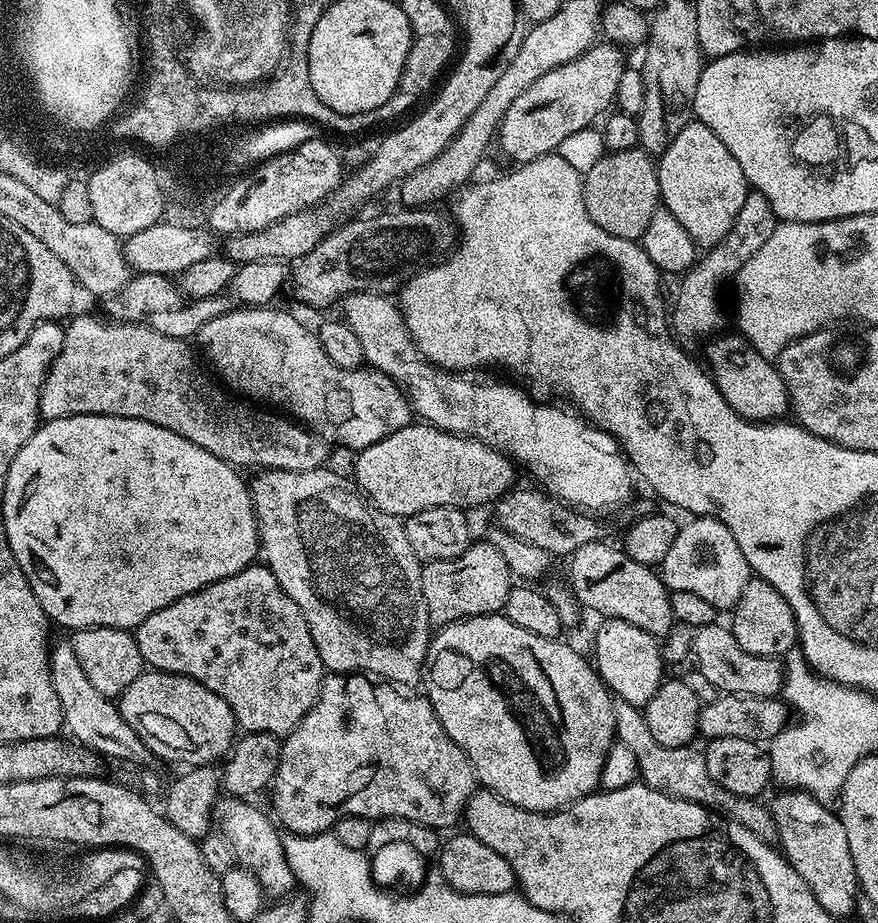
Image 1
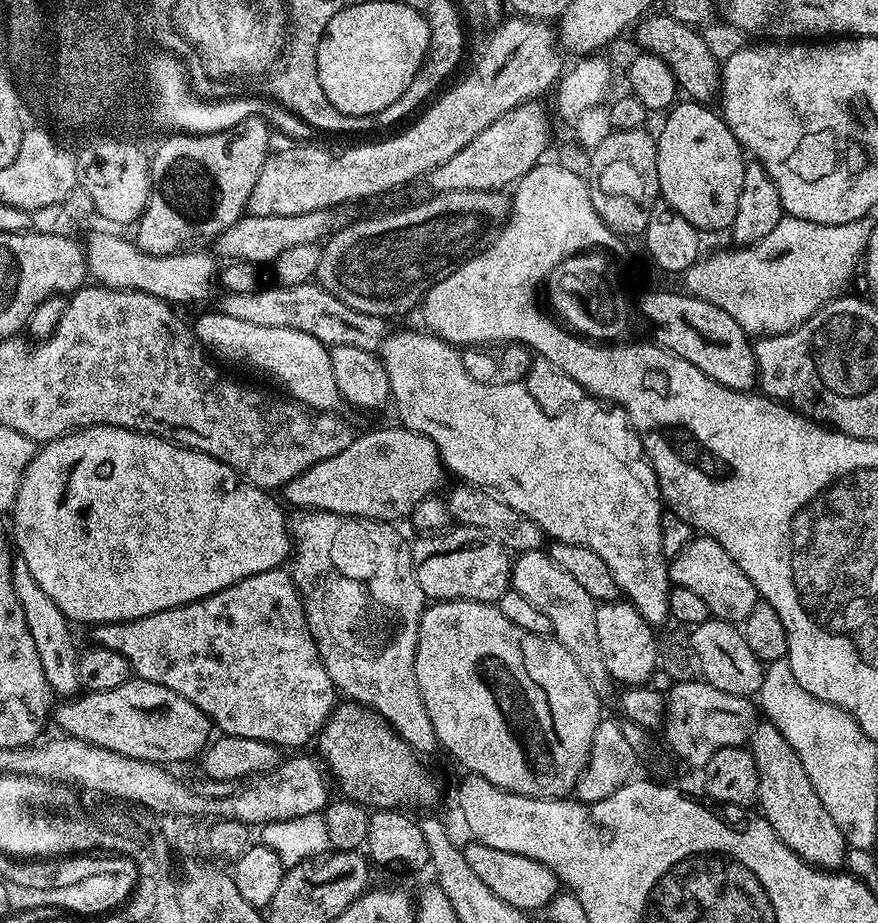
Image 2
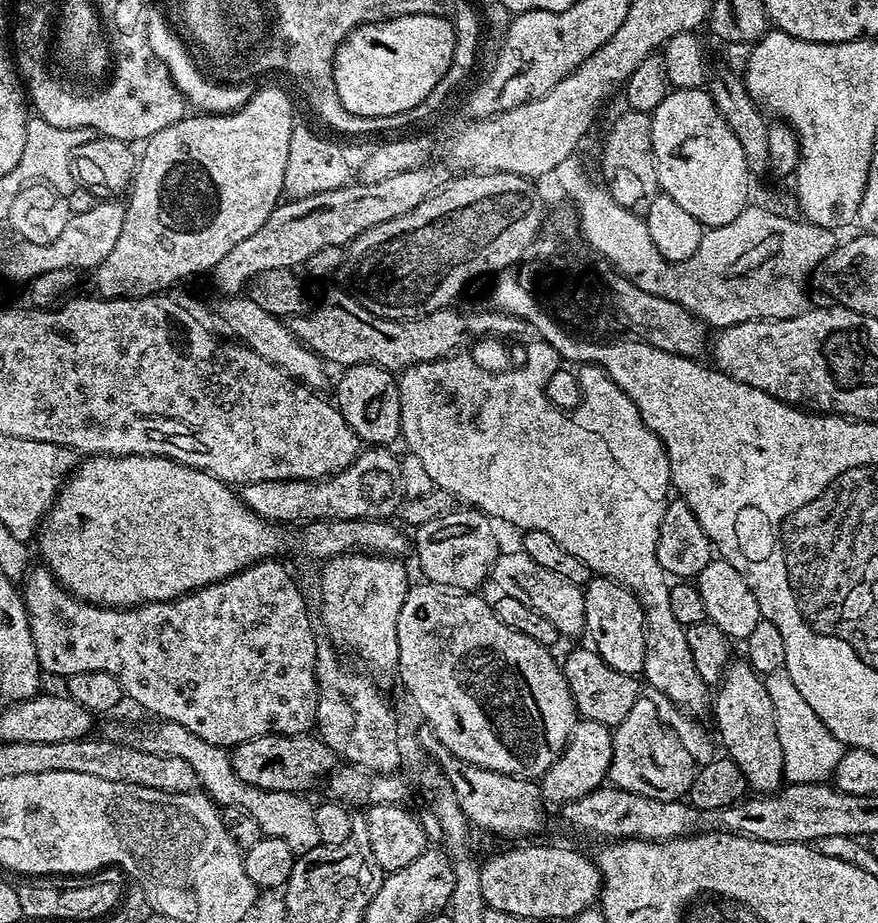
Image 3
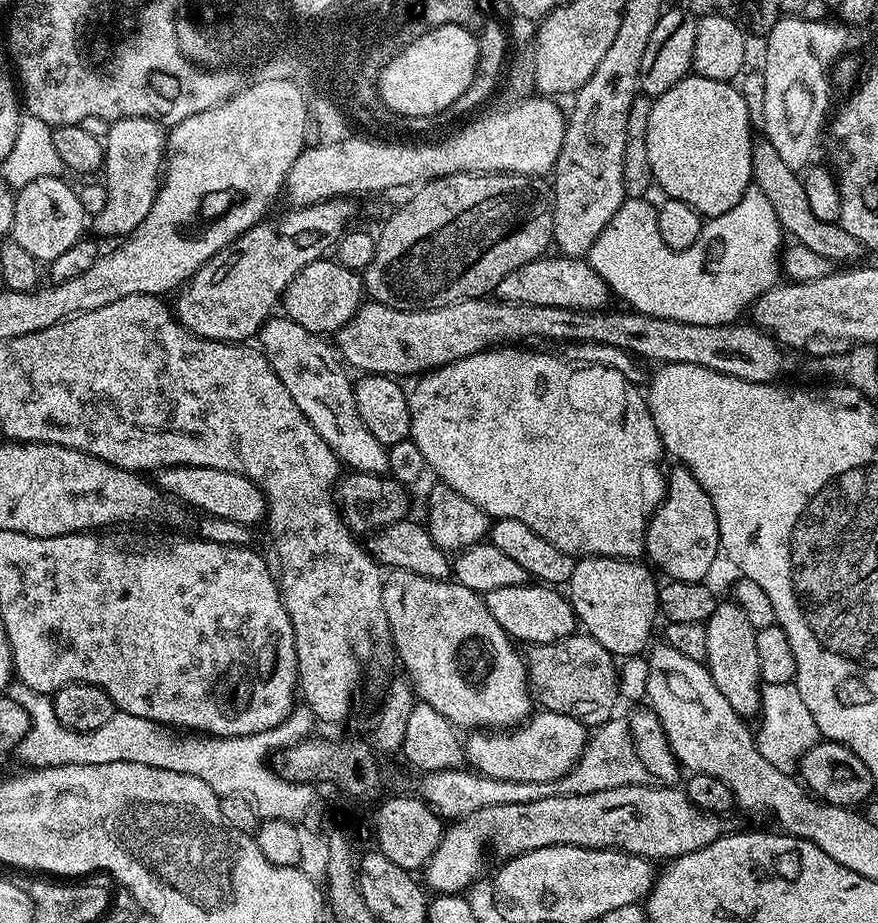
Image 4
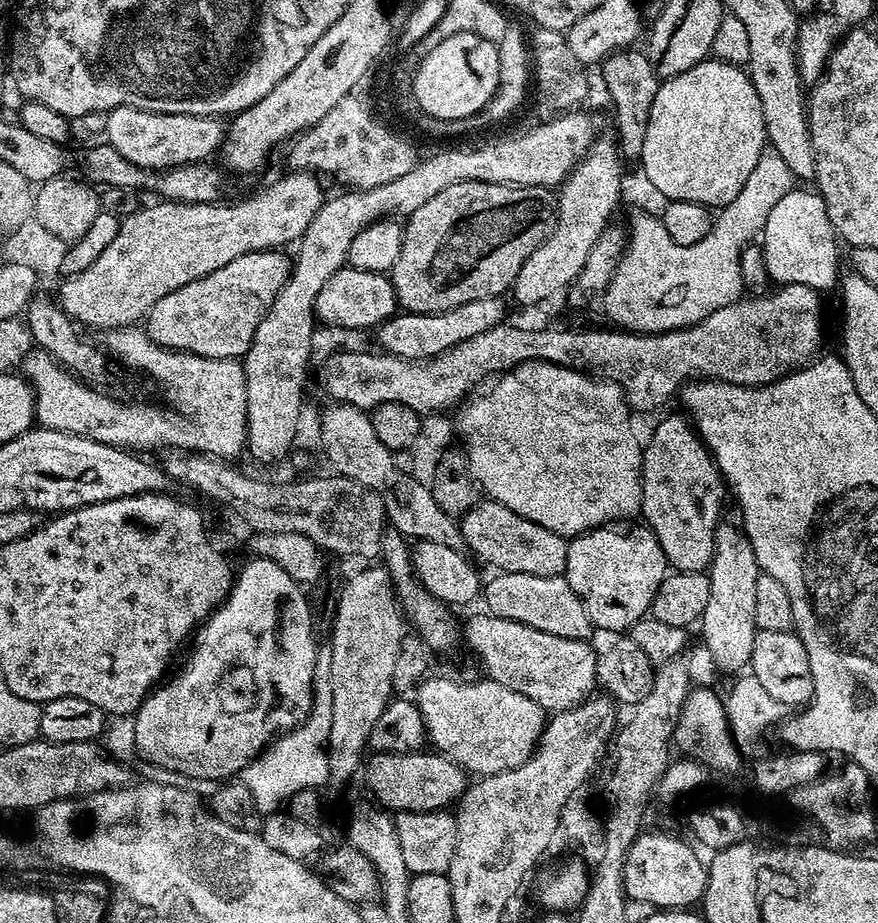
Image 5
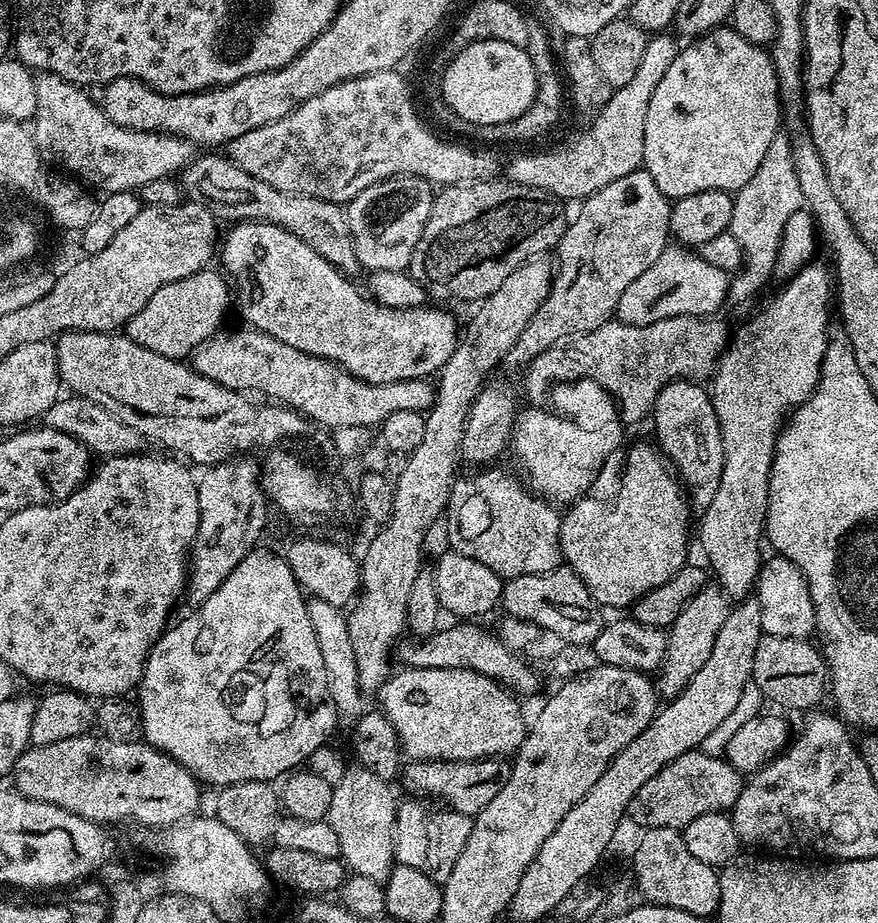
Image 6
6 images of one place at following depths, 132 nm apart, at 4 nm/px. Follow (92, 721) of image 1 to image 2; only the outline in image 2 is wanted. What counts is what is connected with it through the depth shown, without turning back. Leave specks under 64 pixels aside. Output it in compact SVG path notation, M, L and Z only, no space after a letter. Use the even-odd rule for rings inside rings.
M19 556L15 557L12 562L11 581L14 582L15 593L22 603L22 612L25 615L26 624L30 629L30 636L34 640L34 648L38 651L39 662L48 684L51 685L55 695L62 698L73 697L79 691L81 682L77 674L79 651L70 634L70 622L58 606L55 606L54 600L47 597L46 592L30 573L30 568L25 560Z

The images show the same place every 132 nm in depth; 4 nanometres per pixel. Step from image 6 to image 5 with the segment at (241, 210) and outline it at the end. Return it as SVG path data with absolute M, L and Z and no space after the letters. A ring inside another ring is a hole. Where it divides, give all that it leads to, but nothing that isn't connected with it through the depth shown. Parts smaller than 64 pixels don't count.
M107 142L88 148L81 158L80 164L87 179L93 185L100 184L104 188L145 188L148 192L157 192L161 201L177 200L179 204L214 204L217 203L216 191L220 188L220 172L212 162L197 162L195 164L176 164L172 168L153 170L143 168L118 154L114 146Z

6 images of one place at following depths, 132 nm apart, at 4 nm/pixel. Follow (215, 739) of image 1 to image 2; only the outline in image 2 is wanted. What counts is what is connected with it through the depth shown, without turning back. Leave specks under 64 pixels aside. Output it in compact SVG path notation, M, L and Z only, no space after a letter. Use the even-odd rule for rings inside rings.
M129 678L122 686L114 686L114 690L85 691L60 703L54 708L54 724L56 720L63 735L118 754L149 760L151 764L174 766L172 764L179 760L199 757L208 747L214 732L212 721L206 713L198 710L198 706L174 694L174 690L158 686L158 682L139 678Z

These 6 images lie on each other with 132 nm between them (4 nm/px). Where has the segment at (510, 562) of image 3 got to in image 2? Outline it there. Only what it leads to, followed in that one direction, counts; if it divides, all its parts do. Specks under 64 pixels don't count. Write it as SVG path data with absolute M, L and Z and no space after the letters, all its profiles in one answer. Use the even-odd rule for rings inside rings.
M547 551L521 552L511 561L512 575L510 587L518 590L522 598L528 599L531 604L538 606L546 618L550 618L554 638L574 657L578 662L578 670L582 670L586 682L596 691L597 696L607 698L614 689L612 676L606 670L606 661L602 659L602 646L598 643L598 626L596 625L597 601L586 594L586 589L573 578L566 574L562 566L558 566Z

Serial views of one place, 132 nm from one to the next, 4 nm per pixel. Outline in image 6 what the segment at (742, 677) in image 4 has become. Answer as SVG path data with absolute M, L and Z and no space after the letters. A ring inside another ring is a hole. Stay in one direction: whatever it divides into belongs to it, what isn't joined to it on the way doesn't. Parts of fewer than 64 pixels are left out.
M813 262L781 284L784 285L737 332L735 329L731 333L728 347L720 355L720 363L710 377L710 399L722 434L724 465L714 502L699 513L700 544L715 583L729 598L747 597L756 587L762 563L760 540L762 544L766 536L764 523L768 517L768 487L776 439L789 413L804 404L815 390L828 345L828 307L834 304L833 273L829 269L827 272L819 262Z

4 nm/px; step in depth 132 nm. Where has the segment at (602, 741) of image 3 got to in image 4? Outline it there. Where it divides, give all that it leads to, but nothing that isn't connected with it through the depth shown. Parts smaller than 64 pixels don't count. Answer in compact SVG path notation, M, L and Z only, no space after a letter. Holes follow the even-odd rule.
M551 710L537 711L523 726L511 730L476 730L469 736L463 741L464 759L480 775L540 783L554 782L567 774L590 737L585 725Z

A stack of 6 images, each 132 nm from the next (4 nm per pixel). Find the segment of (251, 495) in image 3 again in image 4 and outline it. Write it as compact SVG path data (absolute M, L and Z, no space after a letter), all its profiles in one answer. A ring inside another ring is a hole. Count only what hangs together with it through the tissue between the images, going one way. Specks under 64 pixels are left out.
M178 466L161 468L155 473L155 483L161 492L175 498L197 513L226 518L230 522L256 526L268 515L268 499L248 476L230 470L214 470L210 466Z

